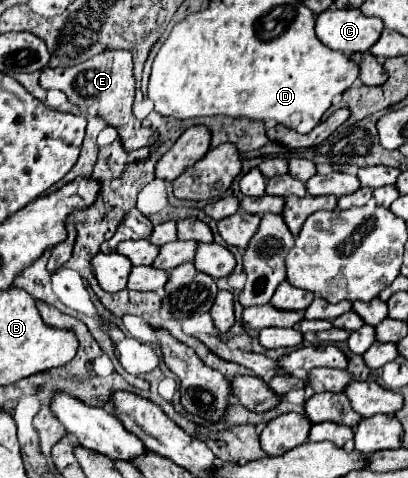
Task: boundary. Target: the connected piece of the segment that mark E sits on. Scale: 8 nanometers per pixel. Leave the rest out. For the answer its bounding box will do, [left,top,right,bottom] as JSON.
[40,50,158,152]

